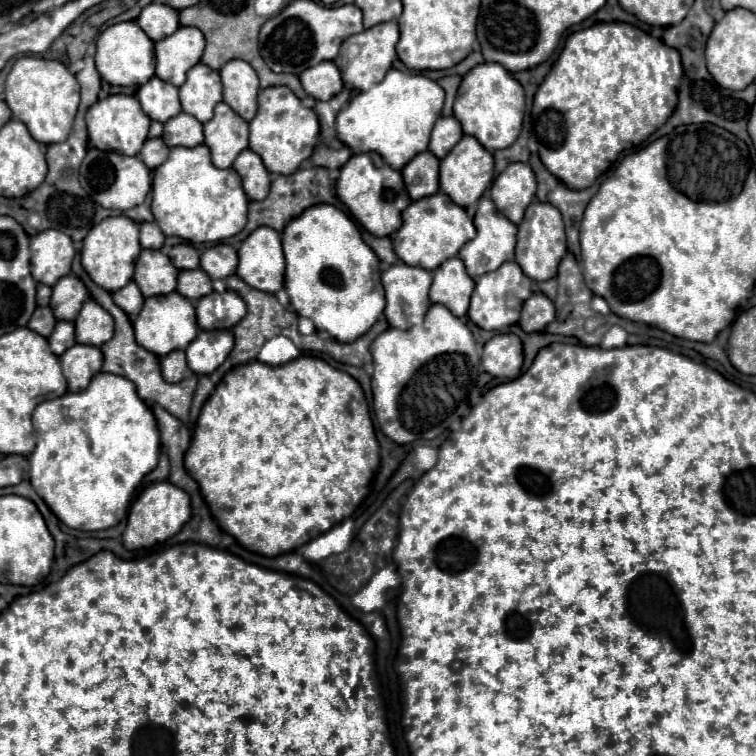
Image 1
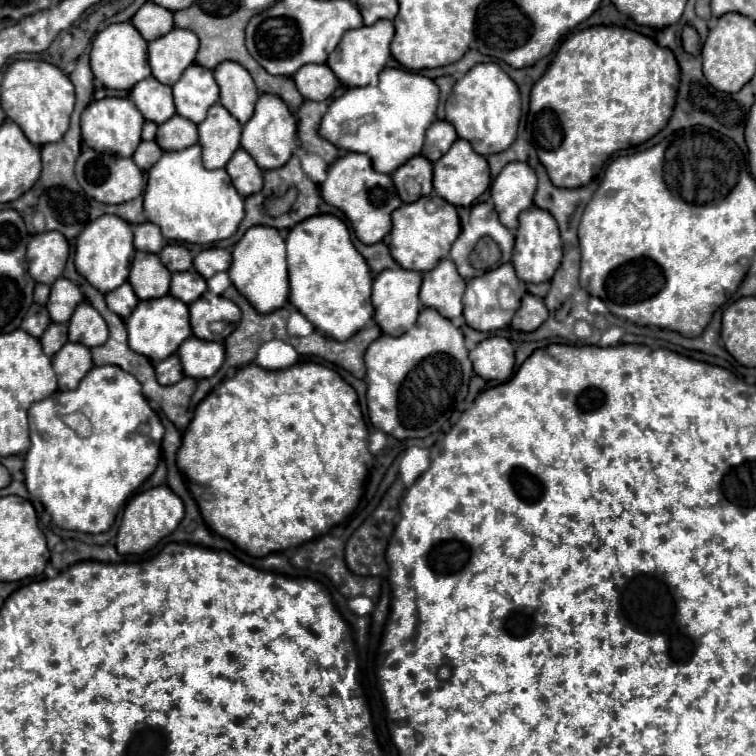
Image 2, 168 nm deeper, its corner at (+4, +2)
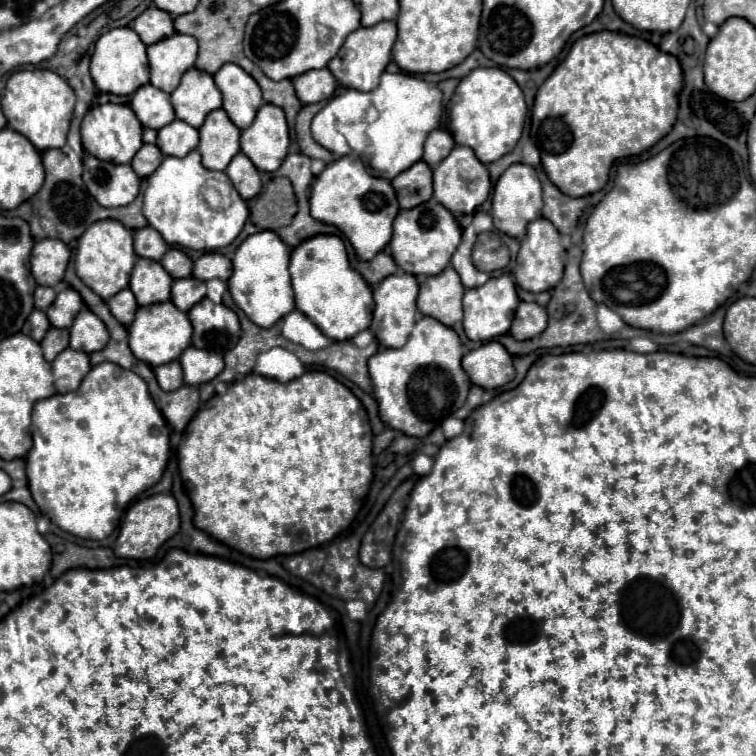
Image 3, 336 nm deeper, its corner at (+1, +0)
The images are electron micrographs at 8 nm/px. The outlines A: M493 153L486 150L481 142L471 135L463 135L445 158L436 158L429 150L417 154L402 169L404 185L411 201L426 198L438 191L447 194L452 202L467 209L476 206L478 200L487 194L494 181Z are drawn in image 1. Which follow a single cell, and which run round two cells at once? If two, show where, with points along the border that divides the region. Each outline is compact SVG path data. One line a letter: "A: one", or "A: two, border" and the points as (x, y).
A: two, border (440, 159), (439, 175), (440, 190)

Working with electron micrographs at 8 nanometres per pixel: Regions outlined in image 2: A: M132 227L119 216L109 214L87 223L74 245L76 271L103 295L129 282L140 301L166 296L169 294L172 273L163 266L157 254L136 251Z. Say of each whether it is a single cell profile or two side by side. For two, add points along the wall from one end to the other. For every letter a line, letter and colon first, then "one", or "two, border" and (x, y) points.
A: two, border (136, 251), (127, 273), (128, 281)

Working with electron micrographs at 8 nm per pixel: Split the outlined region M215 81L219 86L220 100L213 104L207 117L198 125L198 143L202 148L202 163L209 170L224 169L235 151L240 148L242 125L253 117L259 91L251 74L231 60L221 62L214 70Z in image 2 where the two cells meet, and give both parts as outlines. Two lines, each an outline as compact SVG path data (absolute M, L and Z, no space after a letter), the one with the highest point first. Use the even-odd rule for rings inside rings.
M231 60L221 62L212 72L219 86L219 103L245 125L253 117L260 95L251 74Z
M220 103L213 104L198 125L202 163L209 170L224 169L240 148L242 125Z

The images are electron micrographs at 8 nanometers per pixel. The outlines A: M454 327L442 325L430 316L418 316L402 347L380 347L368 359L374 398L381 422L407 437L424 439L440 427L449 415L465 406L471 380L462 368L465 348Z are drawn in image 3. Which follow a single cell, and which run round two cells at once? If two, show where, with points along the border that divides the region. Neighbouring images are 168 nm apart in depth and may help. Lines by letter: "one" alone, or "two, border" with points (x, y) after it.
A: one

